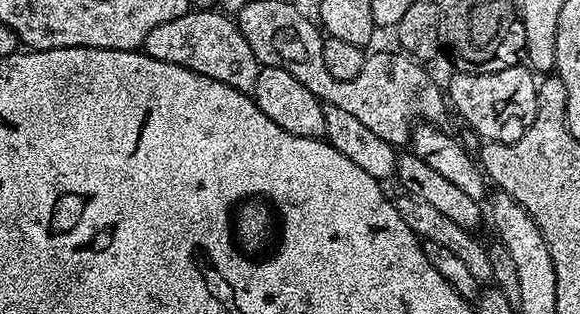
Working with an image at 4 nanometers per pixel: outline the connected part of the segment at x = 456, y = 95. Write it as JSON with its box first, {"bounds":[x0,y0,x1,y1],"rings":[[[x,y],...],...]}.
{"bounds":[447,64,538,142],"rings":[[[518,64],[490,74],[452,75],[447,86],[447,98],[455,114],[466,122],[468,129],[485,142],[501,142],[506,139],[505,130],[511,122],[521,122],[522,127],[532,124],[537,115],[538,79],[528,65]]]}

